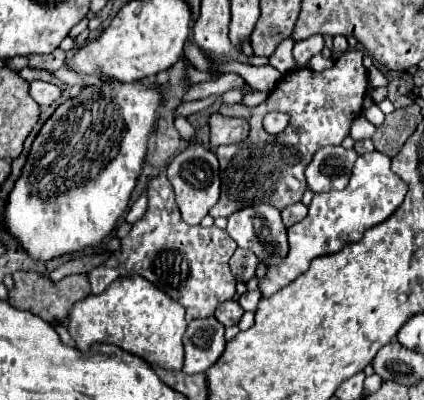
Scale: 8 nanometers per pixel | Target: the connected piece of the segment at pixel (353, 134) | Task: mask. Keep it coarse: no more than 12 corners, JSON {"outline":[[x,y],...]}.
{"outline":[[364,116],[350,126],[352,140],[372,138],[376,126]]}

